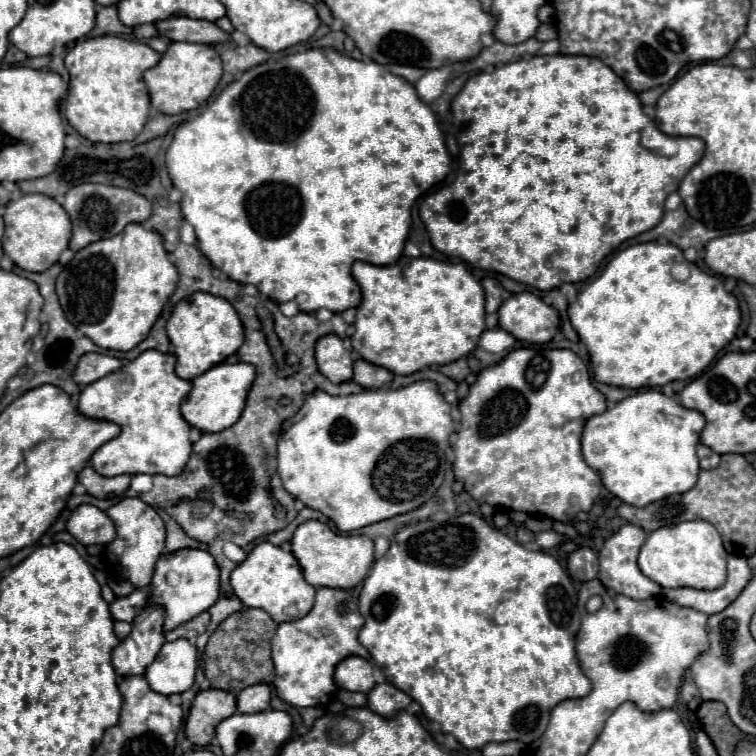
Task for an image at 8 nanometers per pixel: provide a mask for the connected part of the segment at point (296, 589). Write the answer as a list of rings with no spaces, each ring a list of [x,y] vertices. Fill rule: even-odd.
[[[260,542],[248,558],[238,564],[232,570],[230,584],[236,590],[236,596],[244,602],[248,608],[260,608],[270,614],[272,620],[290,622],[296,618],[306,616],[314,606],[314,588],[306,584],[302,576],[302,568],[292,552],[282,550],[280,546],[274,546],[270,542]]]

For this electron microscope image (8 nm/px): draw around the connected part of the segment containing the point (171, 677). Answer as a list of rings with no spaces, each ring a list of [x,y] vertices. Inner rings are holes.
[[[180,638],[166,642],[156,660],[148,666],[144,678],[158,694],[182,694],[194,684],[196,674],[196,648]]]

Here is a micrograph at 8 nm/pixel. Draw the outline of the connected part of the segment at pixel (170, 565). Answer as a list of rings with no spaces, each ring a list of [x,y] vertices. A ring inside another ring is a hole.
[[[176,550],[176,554],[162,554],[156,562],[154,576],[148,588],[148,602],[164,608],[162,630],[170,632],[216,604],[216,598],[220,596],[216,580],[218,566],[206,550]]]

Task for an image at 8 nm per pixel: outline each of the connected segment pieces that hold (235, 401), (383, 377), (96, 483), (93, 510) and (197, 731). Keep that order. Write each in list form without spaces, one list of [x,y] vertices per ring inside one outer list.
[[[236,362],[236,364],[218,364],[214,368],[210,368],[208,372],[204,372],[202,376],[192,380],[192,390],[186,396],[186,400],[182,402],[182,416],[184,420],[200,430],[200,432],[220,432],[226,430],[228,426],[232,426],[244,408],[244,400],[246,394],[252,386],[254,380],[254,366],[252,364],[244,364],[244,362]]]
[[[356,360],[354,362],[354,382],[360,384],[362,388],[374,390],[388,386],[394,380],[394,374],[390,370],[384,370],[382,366],[372,366],[370,362]]]
[[[86,466],[80,474],[78,474],[80,484],[84,484],[86,492],[96,496],[96,498],[108,498],[108,496],[120,496],[124,494],[124,490],[130,486],[130,476],[112,476],[112,478],[104,478],[100,474],[96,474],[90,466]]]
[[[82,504],[70,514],[66,530],[84,546],[110,544],[116,538],[114,522],[106,516],[106,512],[90,504]]]
[[[214,688],[198,692],[186,720],[186,728],[184,728],[186,738],[196,746],[210,744],[216,726],[234,712],[236,712],[234,694]]]

